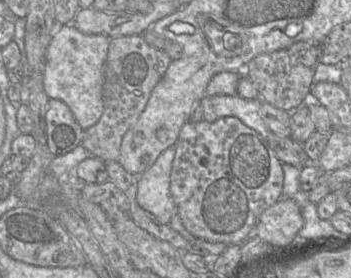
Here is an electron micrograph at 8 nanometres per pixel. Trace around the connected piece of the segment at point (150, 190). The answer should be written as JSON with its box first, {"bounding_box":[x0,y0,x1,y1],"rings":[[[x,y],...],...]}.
{"bounding_box":[137,143,176,224],"rings":[[[176,143],[164,150],[155,163],[138,176],[137,202],[152,213],[162,224],[169,224],[176,207],[170,191],[172,163]]]}

